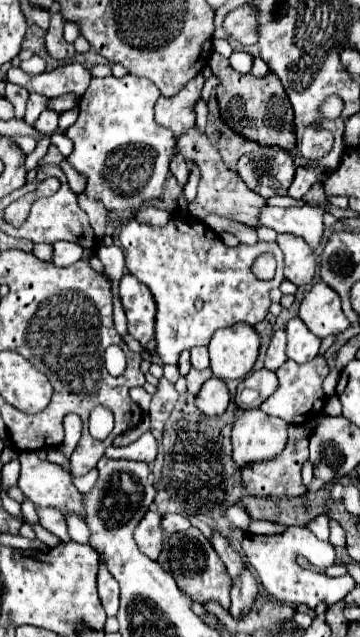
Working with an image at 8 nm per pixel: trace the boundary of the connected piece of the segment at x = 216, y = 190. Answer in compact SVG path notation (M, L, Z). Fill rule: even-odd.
M196 127L180 137L180 149L184 151L184 157L188 161L194 159L198 163L200 175L202 175L200 185L198 185L198 195L196 195L194 203L190 203L190 207L188 207L190 217L194 217L196 221L204 221L210 213L214 213L214 215L222 215L222 217L232 217L234 221L246 223L250 227L258 227L258 209L266 203L266 199L260 197L258 193L254 193L252 189L248 189L246 183L242 181L242 177L236 171L230 171L222 163L222 159L218 157L218 149L204 135L200 135Z

